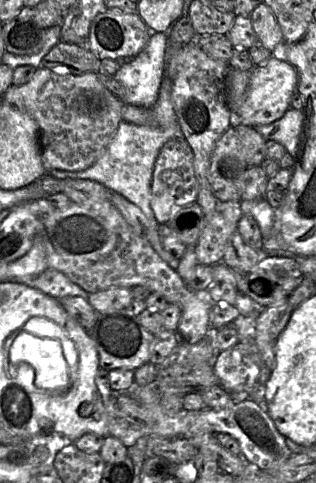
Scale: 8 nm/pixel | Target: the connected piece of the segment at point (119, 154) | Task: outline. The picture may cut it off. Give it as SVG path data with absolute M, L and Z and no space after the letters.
M122 121L109 142L104 154L88 169L81 171L55 170L49 173L55 179L83 179L98 182L117 192L139 207L153 229L159 229L151 208L151 185L155 162L162 147L173 138L181 136L179 129L140 126Z

